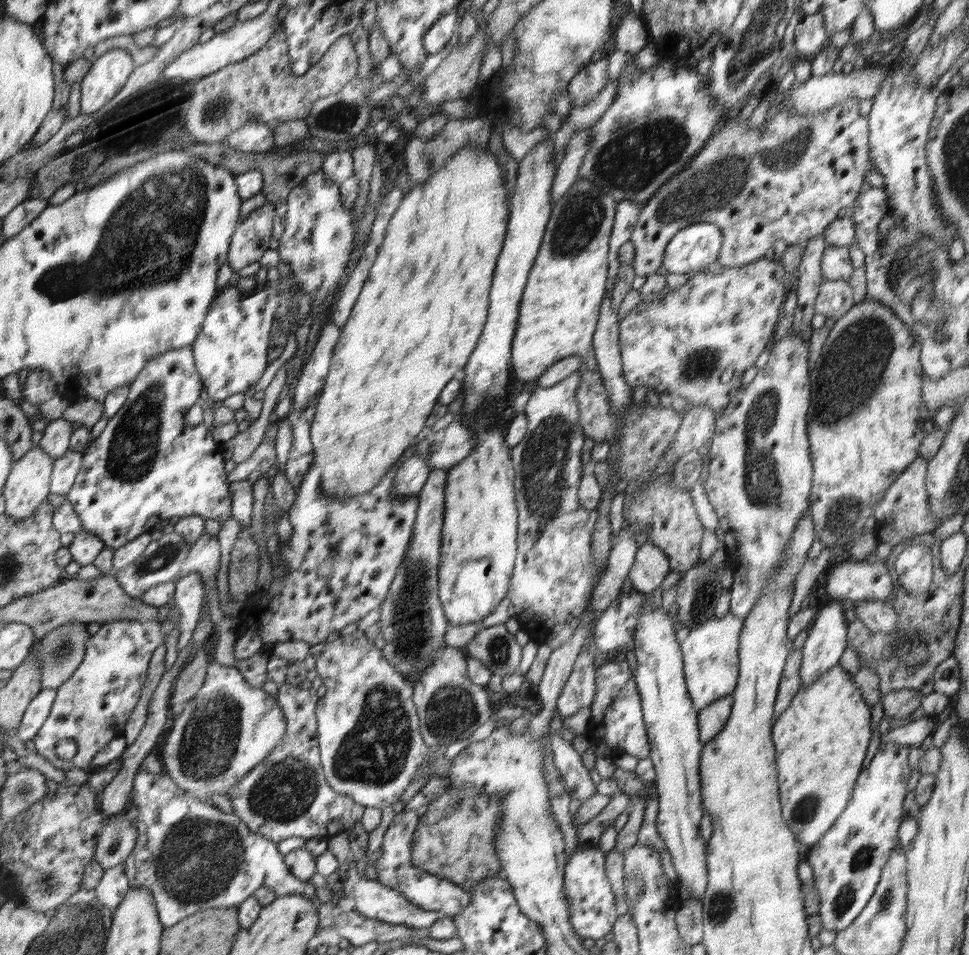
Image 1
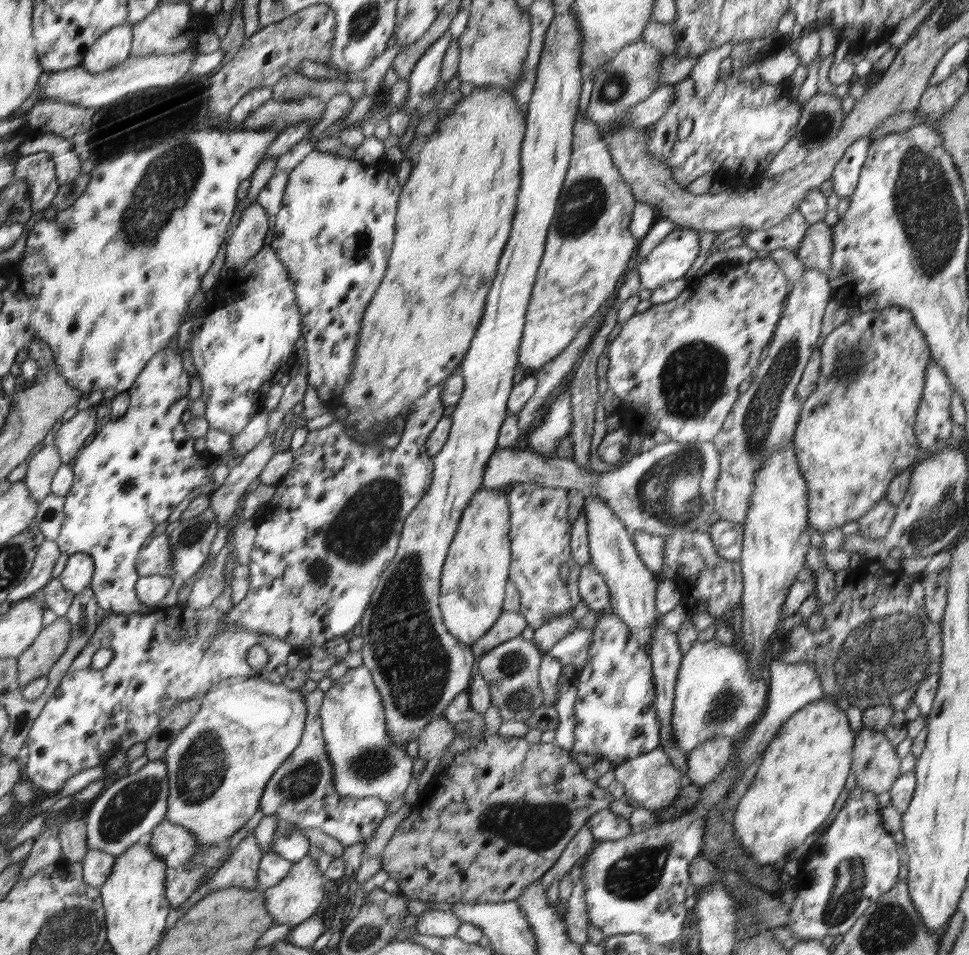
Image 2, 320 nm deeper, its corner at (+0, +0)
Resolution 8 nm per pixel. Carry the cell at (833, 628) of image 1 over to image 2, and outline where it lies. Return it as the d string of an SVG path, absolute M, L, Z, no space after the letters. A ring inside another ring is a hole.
M774 659L768 664L768 668L770 668L770 685L767 696L768 706L762 716L762 720L758 722L756 730L748 736L746 744L738 750L738 759L740 759L740 764L738 764L738 769L740 769L739 774L743 774L751 765L756 764L757 759L762 756L768 745L770 745L770 742L778 735L783 724L797 710L800 710L800 708L810 704L814 700L826 698L820 679L811 662L785 664L785 662L779 659Z

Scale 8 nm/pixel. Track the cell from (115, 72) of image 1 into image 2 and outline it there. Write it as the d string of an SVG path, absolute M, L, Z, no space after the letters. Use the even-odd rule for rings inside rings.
M131 24L113 26L104 33L83 58L83 67L98 74L126 61L130 57L130 42L134 42L133 27Z

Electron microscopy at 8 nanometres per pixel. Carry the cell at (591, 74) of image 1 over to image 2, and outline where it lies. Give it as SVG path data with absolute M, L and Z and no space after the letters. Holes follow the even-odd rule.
M642 40L620 50L592 76L593 89L587 108L588 118L597 123L606 122L626 114L633 106L646 100L646 97L657 89L662 59L663 53L658 48Z

